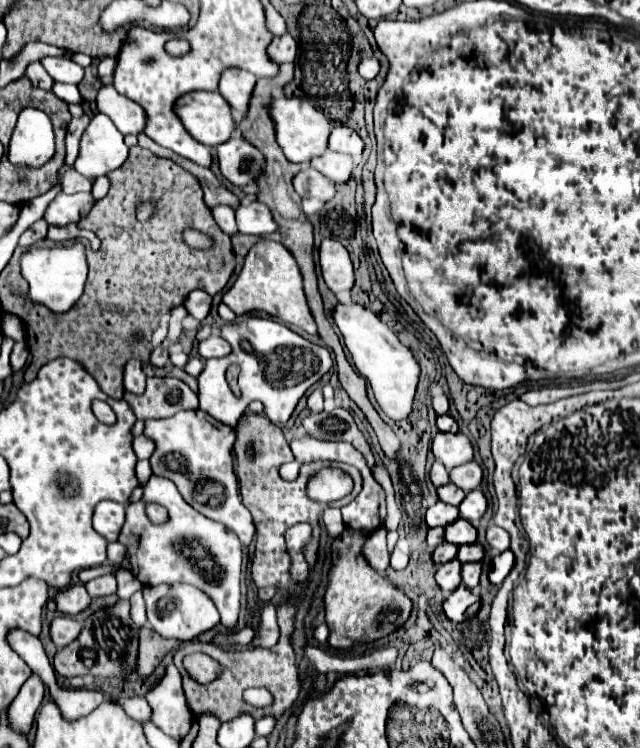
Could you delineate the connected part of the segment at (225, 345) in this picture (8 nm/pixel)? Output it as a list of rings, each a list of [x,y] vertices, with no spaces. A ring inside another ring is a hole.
[[[209,336],[207,340],[199,342],[199,354],[203,358],[223,358],[231,350],[229,342],[225,342],[221,336]]]

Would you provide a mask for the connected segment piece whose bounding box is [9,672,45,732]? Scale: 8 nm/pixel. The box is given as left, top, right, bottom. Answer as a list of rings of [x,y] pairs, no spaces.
[[[33,672],[31,678],[23,684],[21,692],[17,694],[17,698],[11,702],[11,708],[9,708],[11,724],[15,728],[23,730],[23,732],[29,732],[29,728],[33,724],[33,716],[39,710],[43,698],[45,698],[45,684]]]

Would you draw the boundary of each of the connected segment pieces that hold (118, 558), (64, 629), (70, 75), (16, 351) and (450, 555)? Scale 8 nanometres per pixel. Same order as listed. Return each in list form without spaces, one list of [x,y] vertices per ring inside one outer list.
[[[111,542],[107,548],[107,558],[111,564],[121,564],[127,556],[127,548],[121,542]]]
[[[59,616],[59,618],[55,618],[51,622],[51,640],[61,650],[67,644],[71,644],[73,640],[77,640],[77,636],[81,634],[81,630],[83,630],[83,626],[75,618]]]
[[[43,58],[41,64],[57,82],[79,84],[83,80],[83,74],[85,74],[83,68],[79,64],[75,64],[71,58]]]
[[[16,342],[10,354],[10,364],[14,372],[22,369],[27,363],[29,357],[29,350],[27,348],[26,342]]]
[[[443,542],[441,546],[437,546],[435,550],[433,550],[433,562],[435,564],[445,564],[447,560],[453,560],[453,558],[457,558],[457,546],[455,544],[449,544],[449,542]]]

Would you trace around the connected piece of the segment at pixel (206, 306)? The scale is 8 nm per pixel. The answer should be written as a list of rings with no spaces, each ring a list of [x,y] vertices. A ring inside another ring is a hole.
[[[193,290],[185,300],[185,308],[189,310],[189,314],[193,318],[205,320],[205,316],[211,310],[211,302],[213,302],[213,298],[205,290]]]

